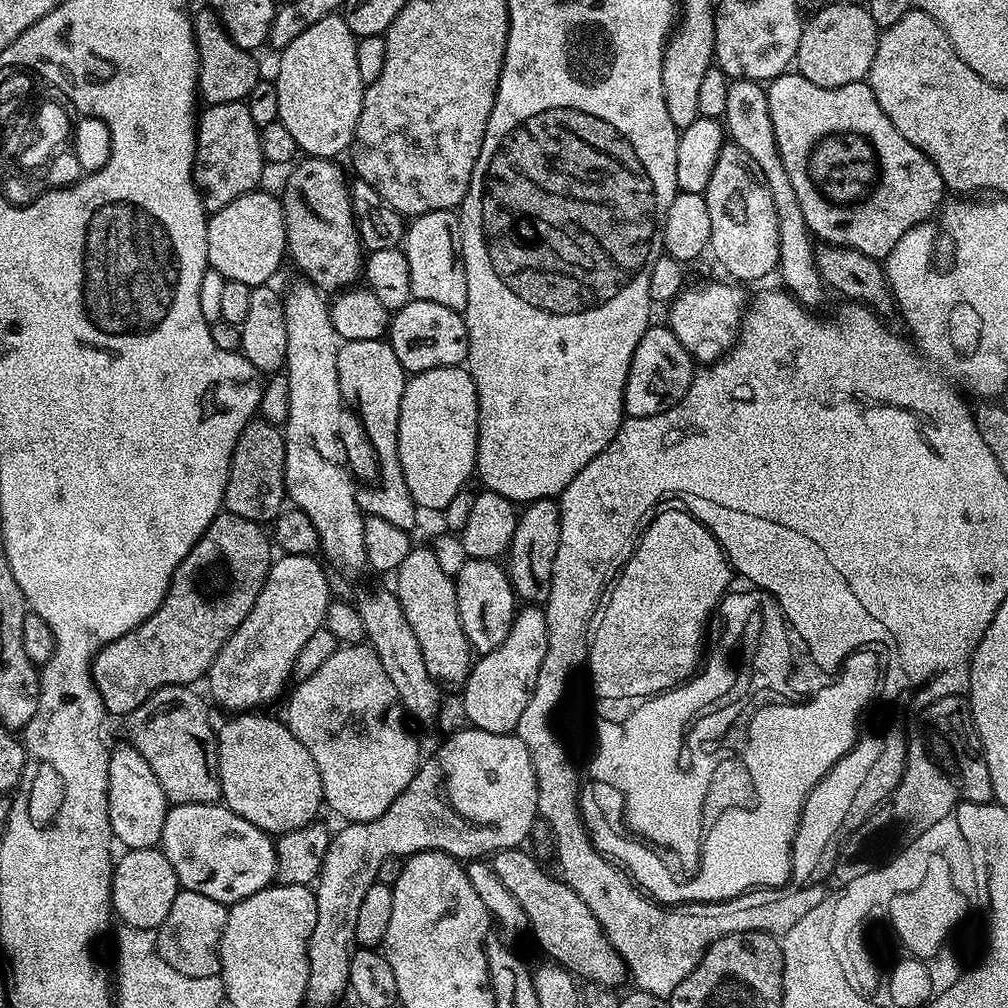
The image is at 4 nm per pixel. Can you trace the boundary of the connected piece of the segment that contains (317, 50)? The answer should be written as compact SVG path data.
M333 14L314 22L279 53L280 69L274 75L279 120L305 157L336 158L351 145L366 87L358 74L357 39L343 15Z

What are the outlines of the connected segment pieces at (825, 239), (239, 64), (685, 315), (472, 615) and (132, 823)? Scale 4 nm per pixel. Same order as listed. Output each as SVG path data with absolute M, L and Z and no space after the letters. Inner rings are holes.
M789 70L774 77L767 85L766 91L770 106L770 122L774 122L774 138L778 146L778 154L782 158L782 166L786 170L787 177L790 178L790 186L794 186L794 190L798 194L798 202L802 205L802 218L806 218L809 232L819 241L833 246L853 248L862 254L883 261L894 250L894 246L898 246L898 238L902 238L902 234L906 234L906 230L910 230L924 220L932 219L941 205L945 203L946 189L942 174L938 174L934 162L930 162L930 158L926 154L922 154L922 150L918 150L910 142L906 142L906 138L902 138L902 134L898 134L898 130L894 130L894 122L890 122L890 118L886 118L886 114L882 114L882 106L878 106L878 98L874 98L874 90L870 90L870 86L864 80L837 88L823 88L814 86L814 82L810 82L799 72Z
M207 6L191 13L192 33L196 42L198 54L198 74L196 86L198 96L205 105L234 102L235 100L247 101L250 90L262 78L262 72L256 69L256 56L238 46L230 38L230 34L221 24L218 14Z
M736 282L727 283L685 287L667 309L666 327L674 334L674 338L678 338L678 342L682 342L693 361L704 366L713 364L715 360L723 360L724 355L732 349L746 311L746 296L744 300L744 292L740 289L743 287Z
M496 560L463 561L457 572L456 597L458 598L458 618L462 622L462 630L470 642L473 653L483 654L490 650L498 650L502 642L506 642L506 634L510 634L510 626L518 611L518 597L511 582L508 581L507 571L499 568Z
M121 742L117 748L113 747L108 754L108 813L115 843L124 844L125 849L157 847L169 807L166 794L162 786L158 786L158 778L154 778L154 770L150 770L146 758L142 758L142 754L138 754L138 750L127 742Z

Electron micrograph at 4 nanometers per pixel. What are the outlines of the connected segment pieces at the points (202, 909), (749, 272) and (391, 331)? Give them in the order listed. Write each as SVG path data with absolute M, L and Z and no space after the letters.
M180 891L170 905L166 918L157 934L156 949L162 959L174 970L193 978L208 978L220 974L220 939L228 921L228 908L214 902L214 898L206 898L206 894Z
M728 142L725 143L721 152L718 154L717 162L714 165L713 173L710 174L709 184L704 192L706 198L706 210L710 210L710 252L716 255L716 260L729 272L731 279L736 282L745 282L744 280L760 280L763 276L768 276L777 271L780 263L780 255L778 254L778 214L774 214L774 198L770 198L770 186L766 186L766 178L762 174L762 170L758 170L758 162L754 162L754 158L750 158L750 154L746 154L746 150L742 150L738 145Z
M413 298L406 306L395 309L391 313L386 336L394 354L398 354L398 362L402 362L408 374L435 368L454 368L468 359L468 327L463 315L446 306L438 306L438 302Z

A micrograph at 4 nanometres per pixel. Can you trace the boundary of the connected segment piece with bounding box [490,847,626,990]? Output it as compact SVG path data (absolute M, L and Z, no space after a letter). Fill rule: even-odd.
M523 847L504 848L491 857L490 863L506 890L518 898L518 906L526 910L531 935L536 935L541 950L548 955L545 957L568 969L581 981L593 980L596 986L615 989L615 984L626 980L624 960L606 938L598 918L590 914L590 906L586 906L586 902L574 894L569 884L555 875L552 877L531 851L524 851Z

